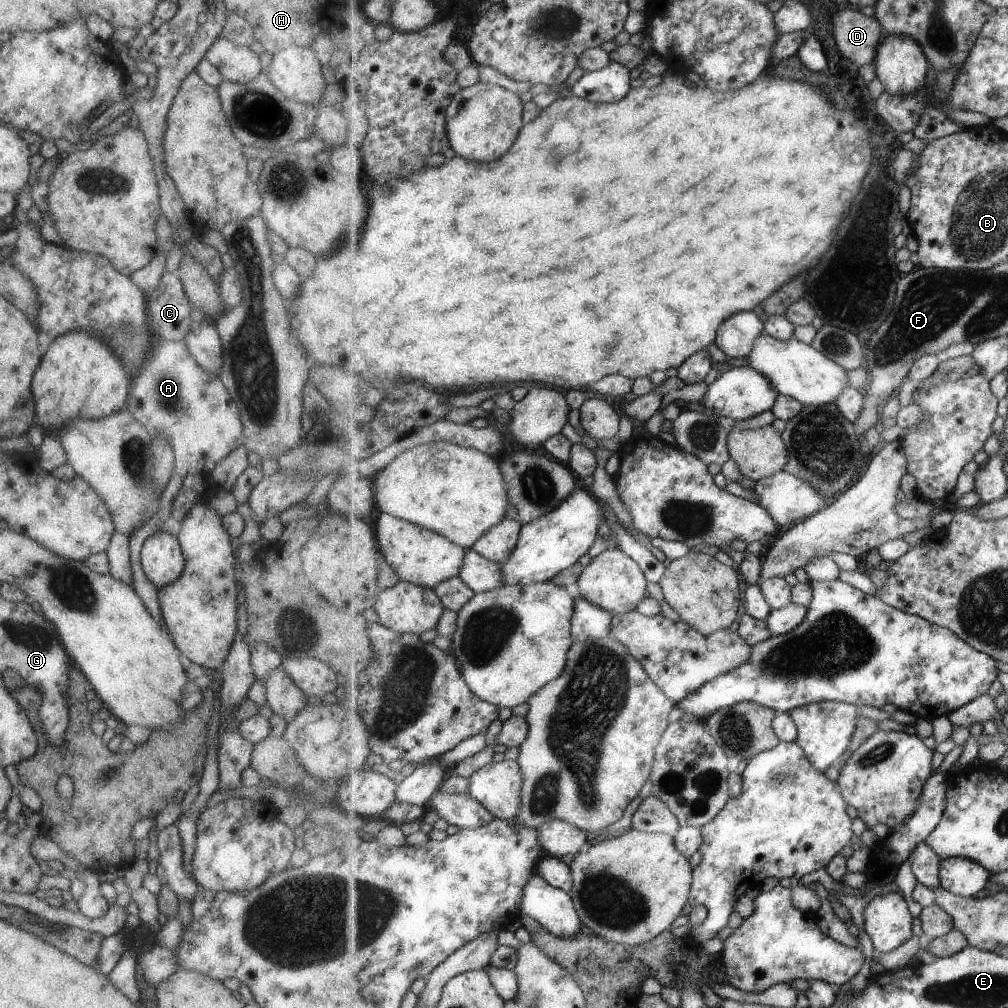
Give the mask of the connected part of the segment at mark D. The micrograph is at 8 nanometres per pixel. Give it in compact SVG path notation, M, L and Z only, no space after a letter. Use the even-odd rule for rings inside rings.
M853 6L843 7L832 17L838 50L857 66L874 62L885 29L876 17L868 17Z

